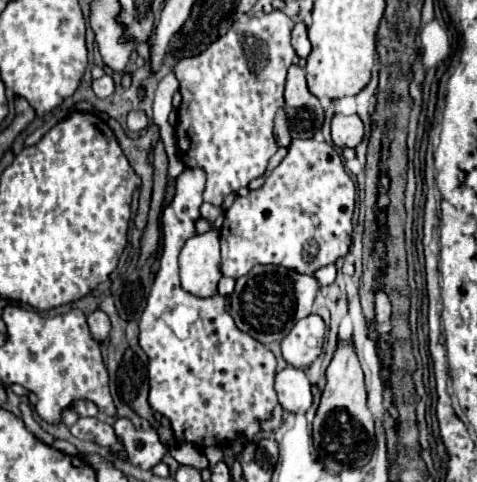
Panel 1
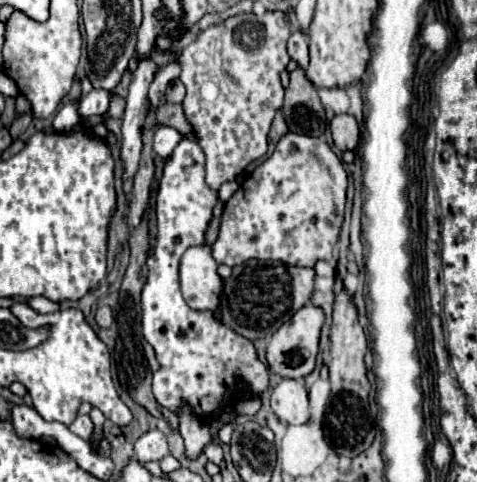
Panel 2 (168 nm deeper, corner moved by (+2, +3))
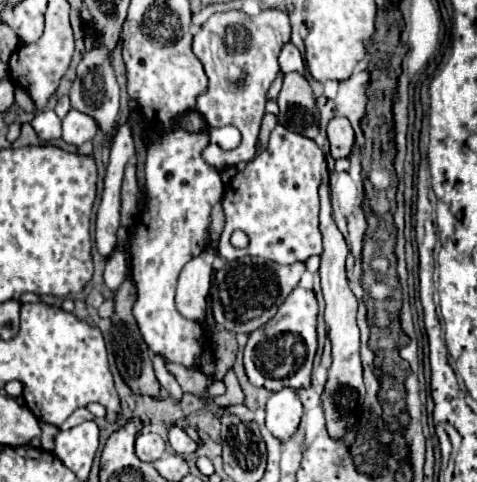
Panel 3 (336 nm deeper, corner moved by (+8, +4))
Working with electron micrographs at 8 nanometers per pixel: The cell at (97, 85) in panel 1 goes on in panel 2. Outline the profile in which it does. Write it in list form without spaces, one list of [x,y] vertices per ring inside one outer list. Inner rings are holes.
[[[92,89],[86,97],[80,101],[80,115],[90,117],[90,115],[104,115],[108,109],[110,93],[106,89]]]

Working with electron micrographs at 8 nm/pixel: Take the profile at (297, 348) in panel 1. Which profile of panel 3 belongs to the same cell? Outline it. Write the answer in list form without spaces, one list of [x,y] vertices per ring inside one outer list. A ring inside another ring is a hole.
[[[296,286],[278,312],[260,328],[256,328],[244,346],[244,370],[256,388],[278,392],[282,388],[308,388],[314,354],[318,348],[316,336],[318,302],[312,290]]]

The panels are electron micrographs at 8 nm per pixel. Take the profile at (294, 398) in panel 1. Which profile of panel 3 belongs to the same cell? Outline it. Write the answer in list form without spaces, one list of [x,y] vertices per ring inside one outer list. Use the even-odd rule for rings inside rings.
[[[294,390],[274,392],[266,404],[266,428],[280,442],[288,442],[298,430],[302,404]]]

